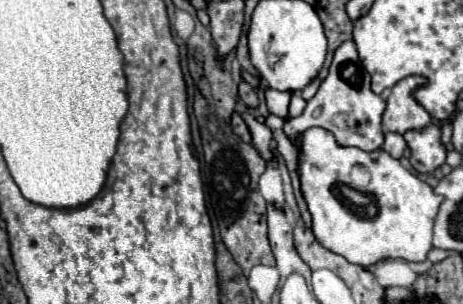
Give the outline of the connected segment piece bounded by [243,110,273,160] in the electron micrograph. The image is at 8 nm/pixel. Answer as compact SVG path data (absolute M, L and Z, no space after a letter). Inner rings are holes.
M249 110L243 112L243 118L245 118L245 122L247 122L247 126L249 126L251 134L253 134L253 142L255 142L257 152L259 152L265 160L271 160L271 156L273 156L273 152L271 152L271 148L269 148L269 142L271 142L271 138L273 138L271 130L269 130L265 124L257 122L257 120L251 116Z

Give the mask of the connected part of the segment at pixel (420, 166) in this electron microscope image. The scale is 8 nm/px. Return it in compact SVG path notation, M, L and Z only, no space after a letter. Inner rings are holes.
M431 124L425 130L409 130L405 134L405 142L411 148L409 162L417 172L433 172L445 162L439 126Z

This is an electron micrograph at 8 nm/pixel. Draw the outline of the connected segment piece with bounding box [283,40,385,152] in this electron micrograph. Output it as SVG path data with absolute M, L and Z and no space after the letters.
M347 40L339 50L335 50L333 62L329 66L327 78L321 82L319 92L307 102L307 108L297 118L285 120L285 134L295 144L299 142L299 134L313 126L329 130L339 146L355 146L367 152L379 150L383 146L383 130L381 130L381 114L385 110L385 100L371 90L371 76L363 70L359 62L359 52L355 50L355 42Z

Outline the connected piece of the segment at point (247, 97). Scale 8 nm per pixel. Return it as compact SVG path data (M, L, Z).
M241 82L241 84L239 84L239 100L241 100L247 108L257 108L257 104L259 104L257 92L255 92L247 82Z

